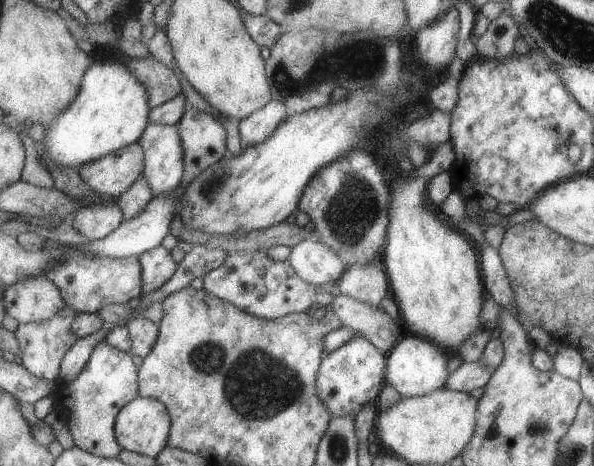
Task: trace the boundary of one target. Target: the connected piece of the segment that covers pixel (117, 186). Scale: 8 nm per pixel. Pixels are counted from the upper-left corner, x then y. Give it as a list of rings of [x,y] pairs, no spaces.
[[[132,143],[100,160],[92,160],[80,168],[80,174],[96,192],[121,197],[138,182],[138,178],[142,178],[147,167],[146,160],[142,143]]]

